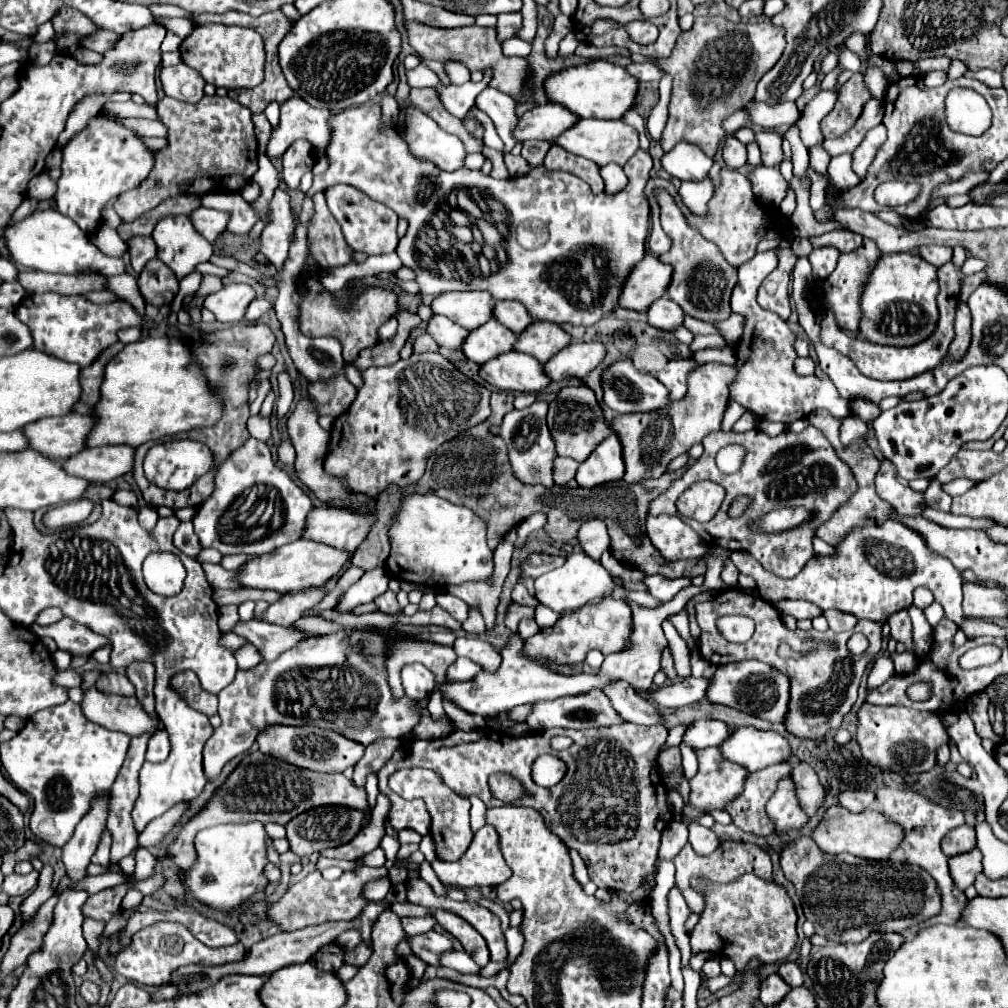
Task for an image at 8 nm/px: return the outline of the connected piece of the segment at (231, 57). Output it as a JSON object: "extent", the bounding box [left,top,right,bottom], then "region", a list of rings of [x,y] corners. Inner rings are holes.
{"extent":[182,25,264,89],"region":[[[196,25],[192,35],[182,41],[182,59],[196,69],[208,83],[226,89],[256,87],[264,79],[264,45],[254,29],[228,25]]]}

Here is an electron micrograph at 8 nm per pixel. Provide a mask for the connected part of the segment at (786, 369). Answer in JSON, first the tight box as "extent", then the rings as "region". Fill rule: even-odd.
{"extent":[730,233,850,423],"region":[[[790,233],[782,235],[780,245],[776,249],[770,249],[766,253],[756,253],[750,261],[746,261],[742,267],[738,267],[738,283],[732,291],[732,311],[742,315],[744,321],[744,333],[736,345],[738,359],[736,359],[736,371],[738,375],[734,377],[734,383],[730,383],[730,399],[752,411],[758,419],[768,419],[768,421],[780,421],[780,423],[792,423],[796,419],[806,417],[814,409],[826,409],[830,411],[836,419],[846,419],[850,411],[850,401],[842,399],[830,379],[818,379],[816,375],[812,377],[800,377],[794,371],[794,361],[796,361],[796,349],[794,341],[796,335],[790,331],[788,323],[778,319],[772,311],[762,309],[756,303],[756,291],[760,283],[766,279],[768,273],[774,271],[778,265],[778,249],[788,249],[790,247]]]}

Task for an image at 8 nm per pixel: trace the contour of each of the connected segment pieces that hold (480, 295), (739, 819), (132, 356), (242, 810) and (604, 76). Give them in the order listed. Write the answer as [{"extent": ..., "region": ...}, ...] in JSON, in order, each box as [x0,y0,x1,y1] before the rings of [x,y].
[{"extent":[432,291,494,329],"region":[[[452,291],[434,297],[432,311],[438,315],[446,315],[454,323],[476,329],[492,317],[494,299],[486,291]]]},{"extent":[726,763,790,836],"region":[[[788,763],[770,765],[762,771],[750,773],[746,777],[746,787],[730,807],[726,807],[728,815],[732,817],[734,825],[738,825],[744,832],[758,836],[769,836],[775,830],[774,823],[770,823],[770,817],[766,815],[766,801],[776,791],[778,779],[790,773]]]},{"extent":[86,337,220,449],"region":[[[144,337],[144,341],[126,345],[104,367],[100,399],[92,411],[94,427],[86,447],[130,445],[136,449],[164,435],[214,425],[220,415],[220,397],[210,393],[200,369],[190,365],[190,347],[168,337]]]},{"extent":[166,751,368,869],"region":[[[260,751],[248,753],[238,763],[238,767],[226,777],[226,781],[214,791],[204,809],[198,811],[192,819],[188,819],[182,825],[182,831],[176,835],[176,839],[166,845],[166,857],[172,859],[174,863],[182,863],[182,869],[184,867],[188,869],[194,863],[194,837],[198,831],[206,827],[222,823],[250,823],[250,821],[260,821],[260,823],[272,821],[286,825],[296,815],[320,805],[346,805],[364,811],[368,807],[368,801],[366,801],[366,791],[354,787],[354,783],[340,773],[338,775],[314,773],[298,769],[290,763],[274,759]]]},{"extent":[544,59,638,119],"region":[[[602,59],[562,69],[554,75],[548,75],[544,81],[544,93],[548,101],[570,107],[570,111],[574,111],[574,115],[578,117],[594,117],[594,119],[620,119],[622,113],[632,107],[636,91],[638,81],[632,75],[628,75],[624,67],[618,67]]]}]

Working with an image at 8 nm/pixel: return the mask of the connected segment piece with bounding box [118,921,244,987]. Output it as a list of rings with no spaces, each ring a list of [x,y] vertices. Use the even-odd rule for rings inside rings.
[[[158,921],[150,927],[144,927],[142,931],[138,931],[134,935],[134,945],[130,945],[128,951],[118,955],[118,973],[138,985],[162,987],[162,985],[170,983],[172,973],[178,967],[184,967],[184,965],[212,965],[212,967],[216,967],[222,963],[232,963],[234,959],[242,959],[242,957],[244,957],[242,943],[212,949],[212,947],[206,947],[204,943],[200,943],[198,939],[194,939],[194,935],[190,935],[190,931],[186,927],[182,927],[180,923]]]

